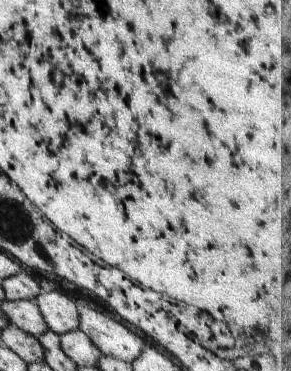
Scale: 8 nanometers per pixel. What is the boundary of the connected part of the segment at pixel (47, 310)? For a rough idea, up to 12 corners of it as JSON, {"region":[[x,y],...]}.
{"region":[[42,291],[33,301],[49,330],[80,329],[79,307],[67,295]]}

